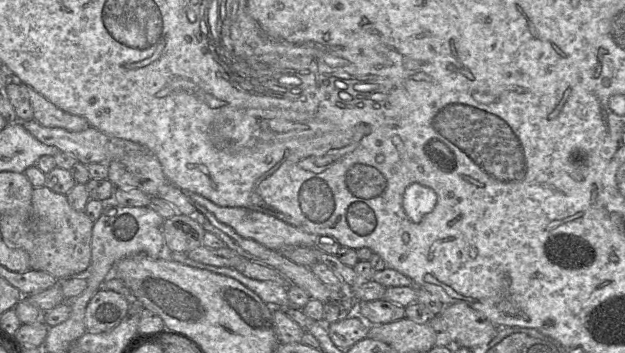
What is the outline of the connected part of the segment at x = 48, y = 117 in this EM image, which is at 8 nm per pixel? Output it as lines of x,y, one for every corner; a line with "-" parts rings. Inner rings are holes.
28,85
26,91
33,111
33,120
40,125
62,128
69,132
79,132
90,127
85,118
62,111

